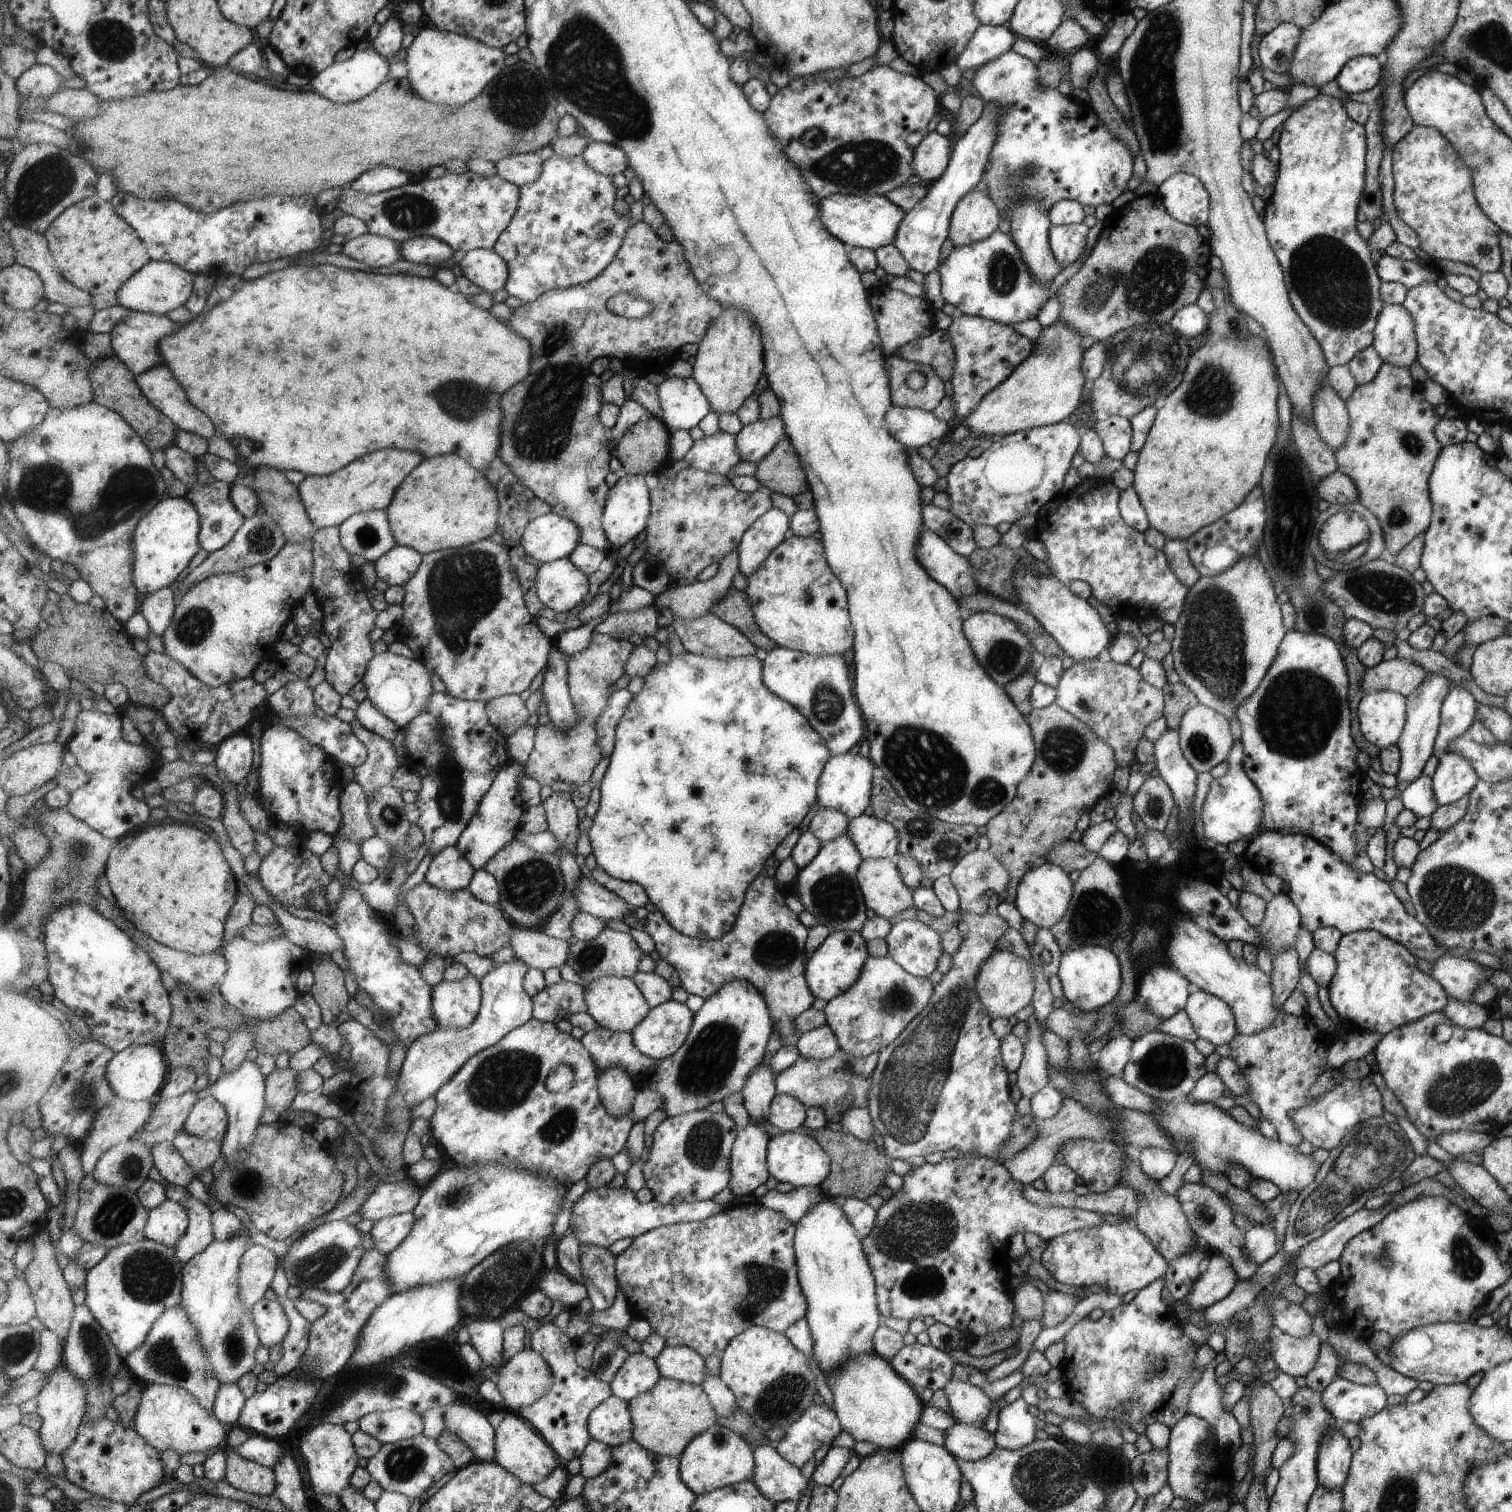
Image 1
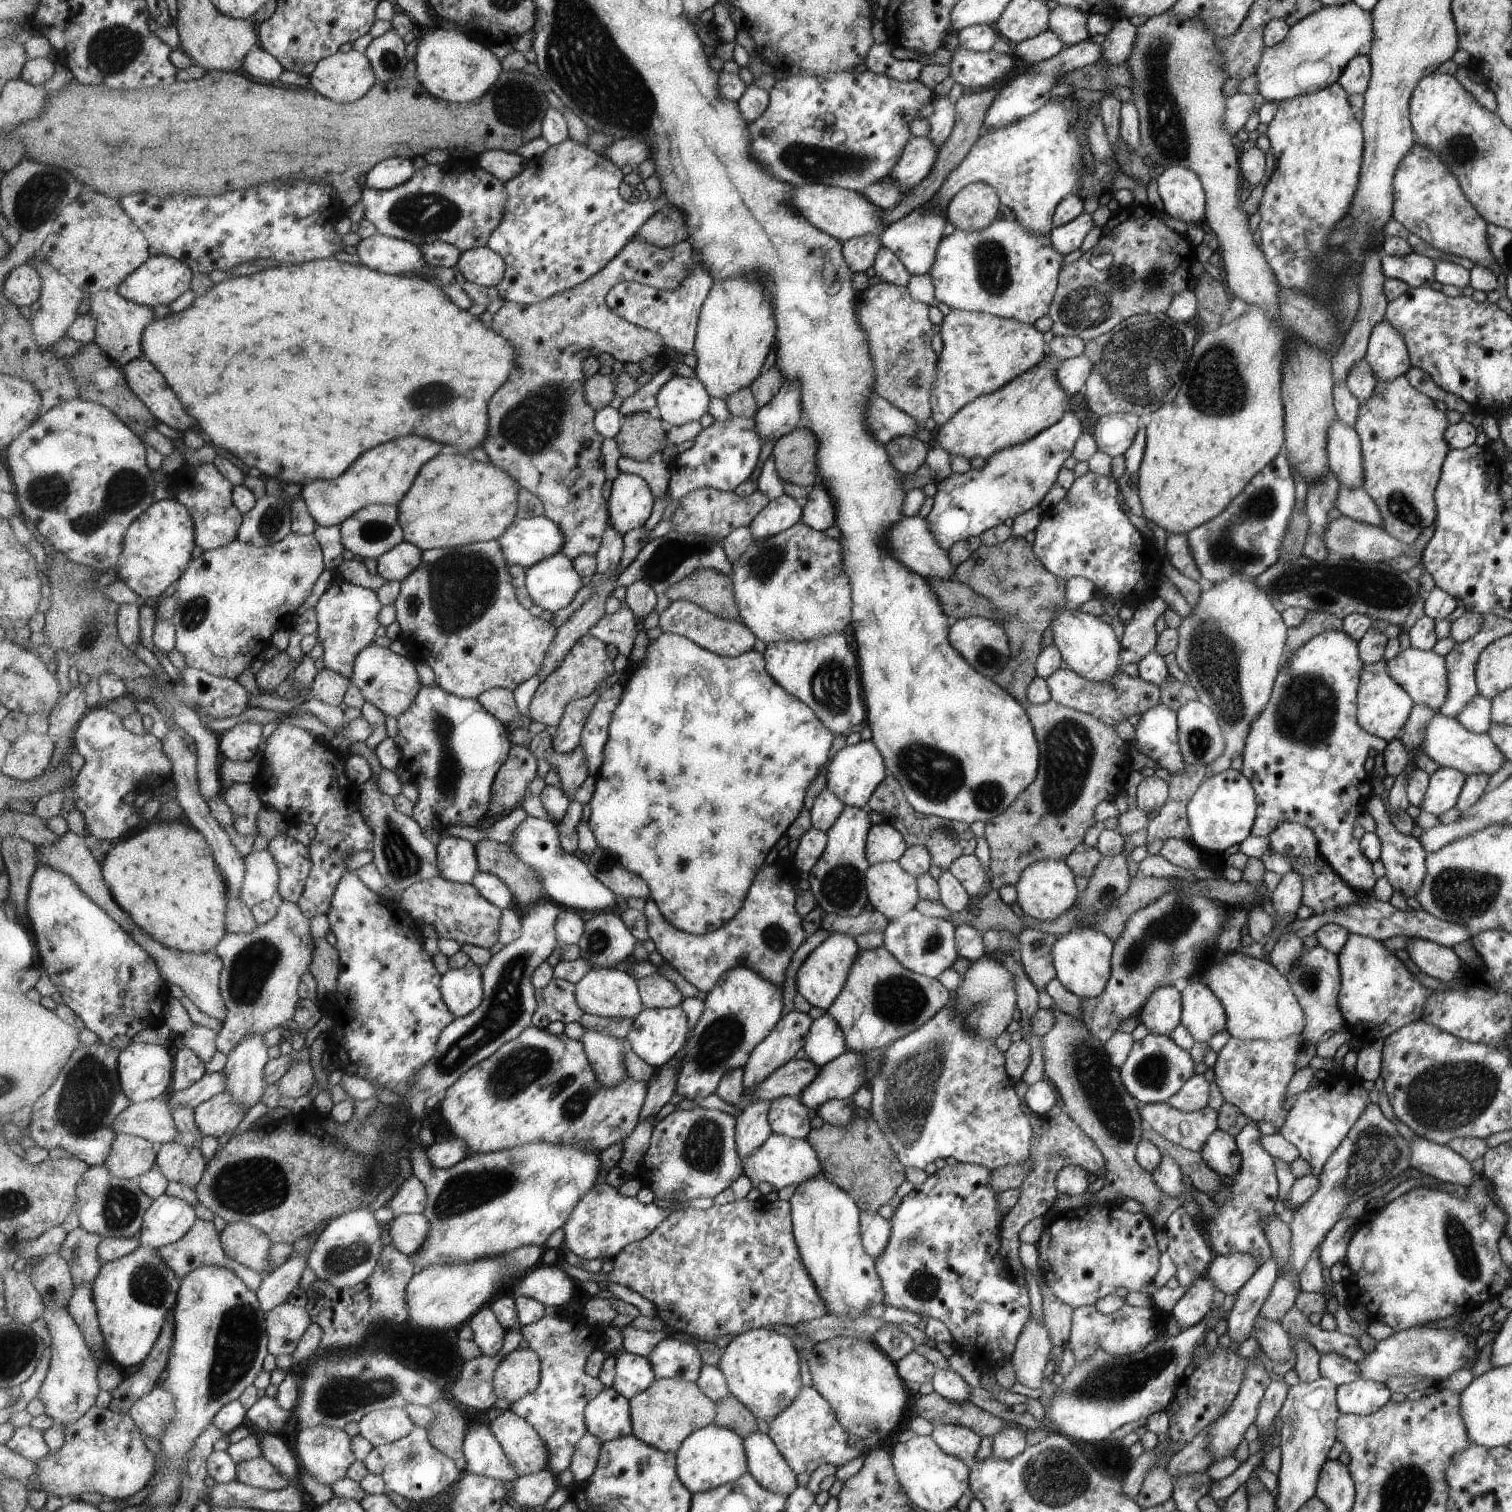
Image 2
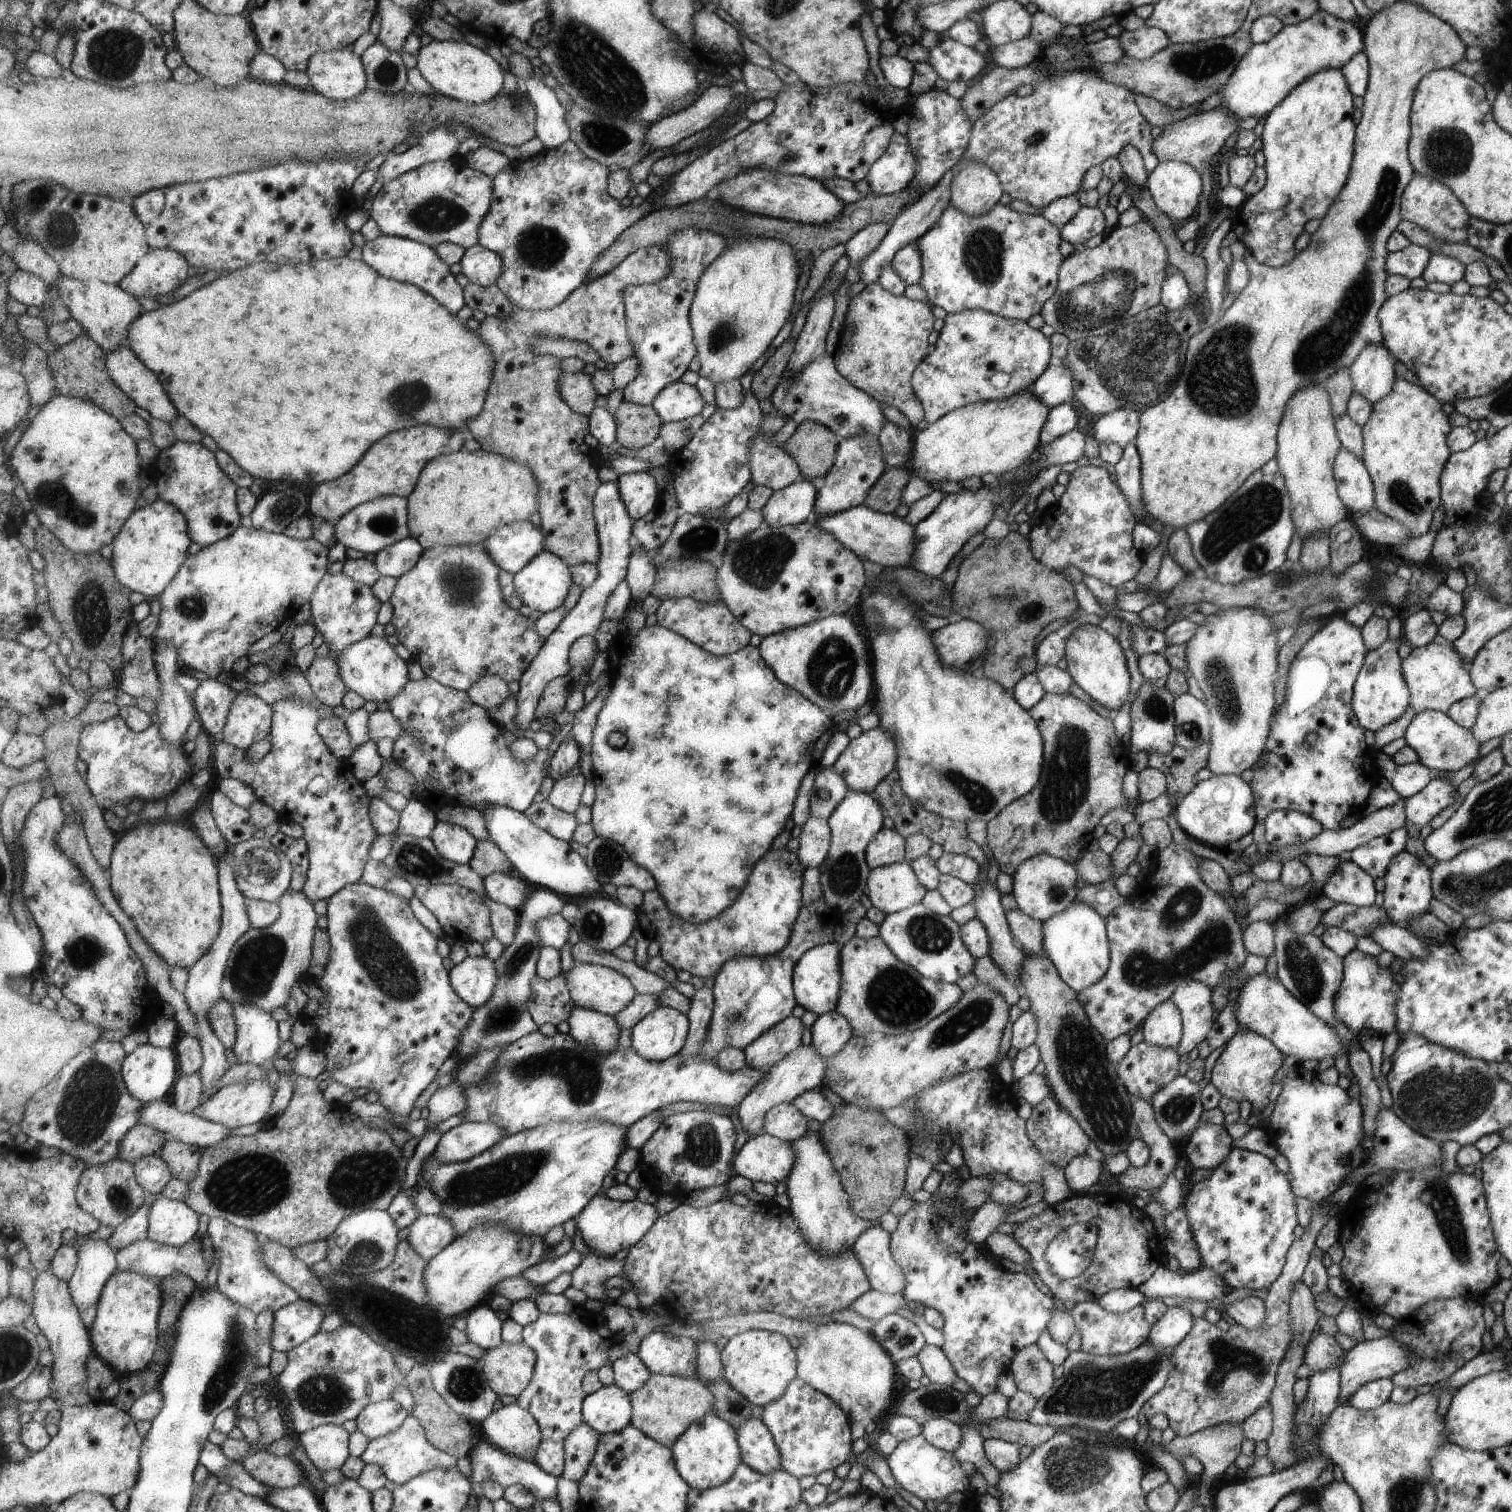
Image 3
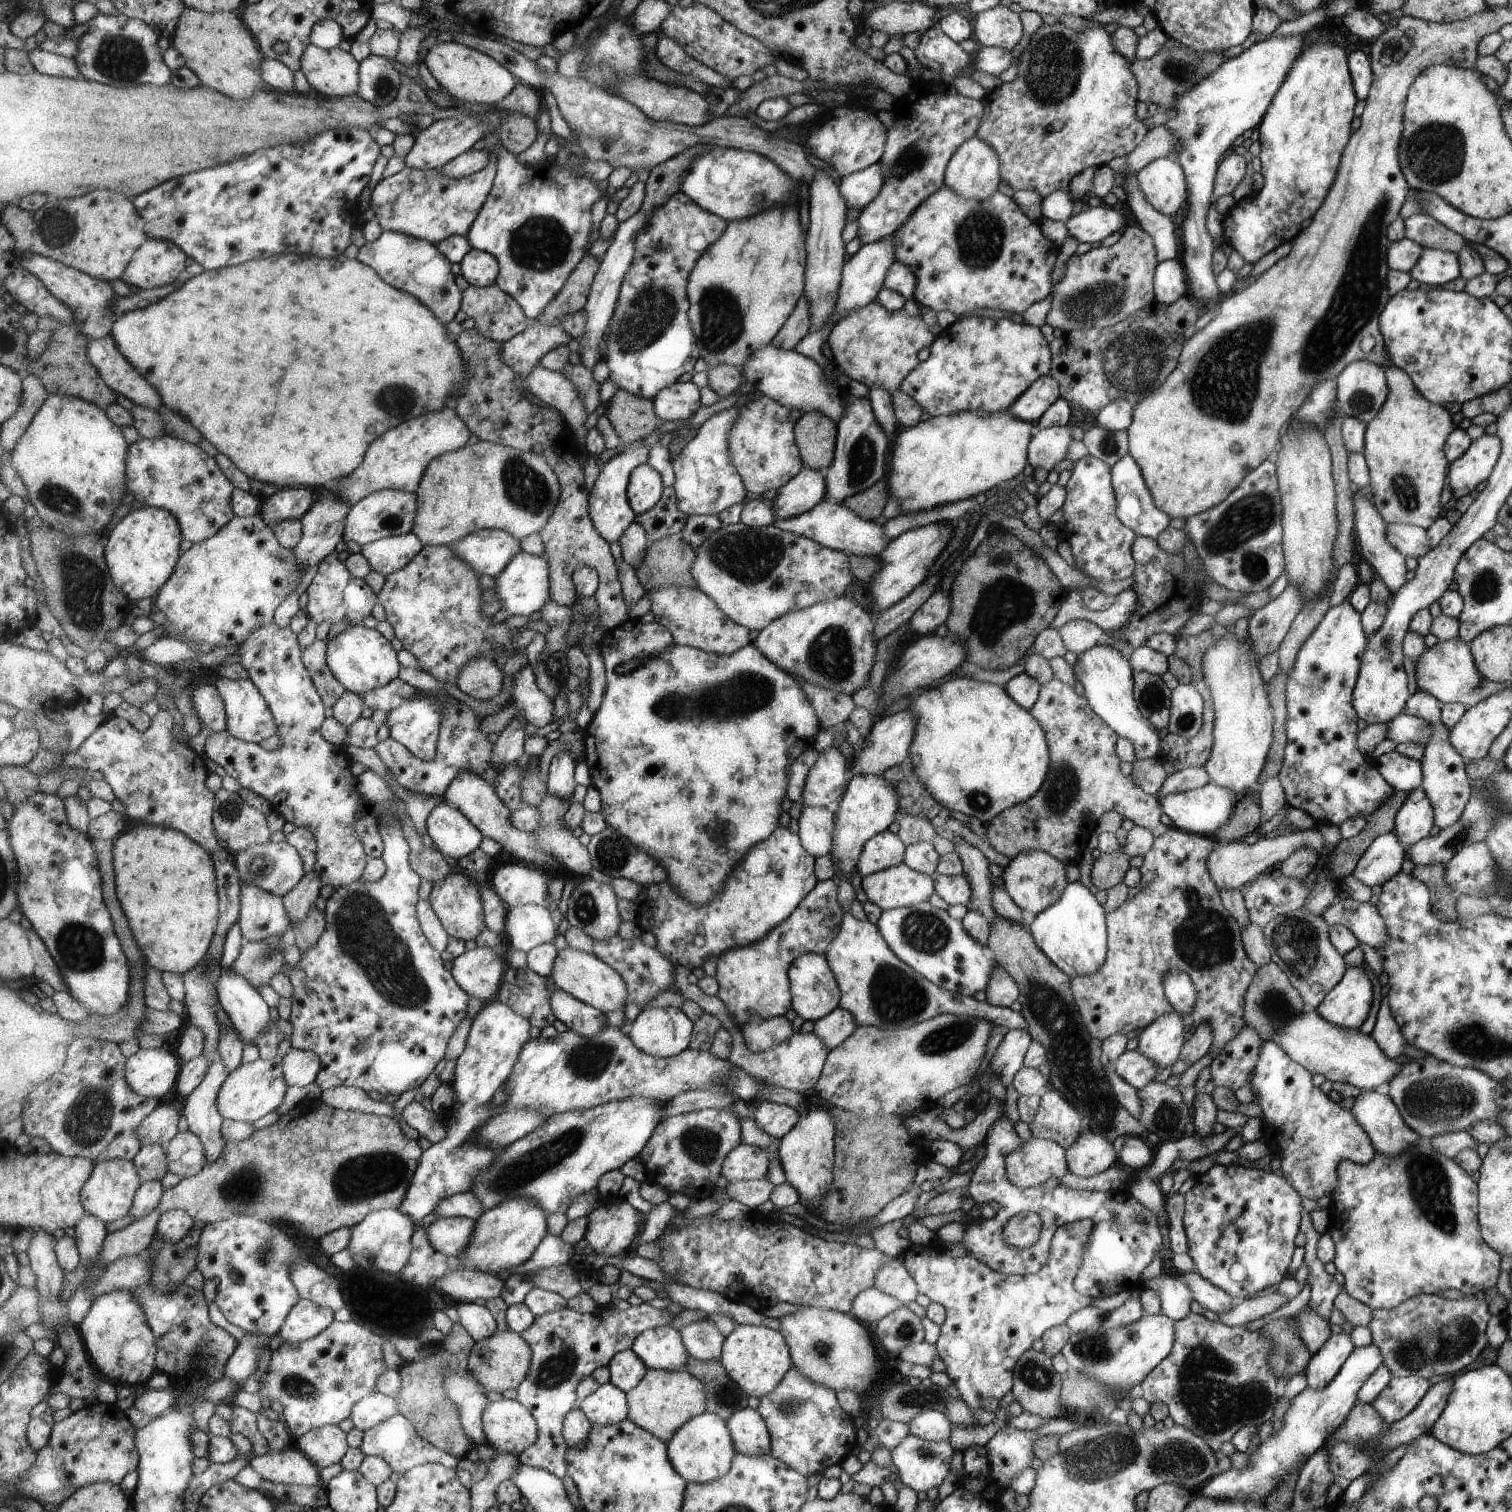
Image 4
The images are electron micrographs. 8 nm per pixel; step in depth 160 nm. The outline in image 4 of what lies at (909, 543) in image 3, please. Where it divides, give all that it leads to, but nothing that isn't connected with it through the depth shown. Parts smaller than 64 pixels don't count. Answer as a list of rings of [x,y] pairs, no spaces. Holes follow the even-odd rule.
[[[821,499],[814,507],[811,507],[809,511],[804,512],[802,515],[794,516],[792,519],[777,520],[774,524],[793,534],[810,538],[824,547],[844,552],[848,556],[878,556],[890,543],[882,526],[863,519],[858,513],[854,513],[842,504],[837,505],[835,502],[831,503],[825,499]]]

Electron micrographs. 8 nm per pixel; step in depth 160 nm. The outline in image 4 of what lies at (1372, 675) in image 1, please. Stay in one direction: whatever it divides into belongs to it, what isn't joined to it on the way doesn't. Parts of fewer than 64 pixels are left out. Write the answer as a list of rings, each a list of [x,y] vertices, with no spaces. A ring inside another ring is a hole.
[[[1458,636],[1444,641],[1438,640],[1430,648],[1425,648],[1425,652],[1414,665],[1414,671],[1415,684],[1419,691],[1430,694],[1441,704],[1459,703],[1467,709],[1504,687],[1479,674],[1470,652],[1470,644],[1463,642]]]

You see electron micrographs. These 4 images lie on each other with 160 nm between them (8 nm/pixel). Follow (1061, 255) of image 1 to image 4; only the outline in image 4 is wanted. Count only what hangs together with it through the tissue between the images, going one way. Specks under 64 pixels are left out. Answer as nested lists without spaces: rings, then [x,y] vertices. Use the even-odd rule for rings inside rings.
[[[1120,205],[1114,207],[1090,207],[1075,215],[1071,215],[1065,226],[1070,237],[1078,243],[1099,242],[1105,236],[1122,230],[1125,227],[1124,211],[1120,210]]]

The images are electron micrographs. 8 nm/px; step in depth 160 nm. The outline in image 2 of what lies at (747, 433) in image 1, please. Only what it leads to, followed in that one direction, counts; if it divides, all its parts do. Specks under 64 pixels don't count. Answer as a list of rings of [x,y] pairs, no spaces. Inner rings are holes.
[[[785,380],[783,388],[777,393],[777,396],[766,404],[764,407],[760,407],[757,411],[757,430],[759,436],[762,438],[762,444],[772,442],[774,445],[778,440],[781,440],[788,432],[791,432],[800,423],[800,400],[799,391],[797,390],[797,382],[791,382]]]

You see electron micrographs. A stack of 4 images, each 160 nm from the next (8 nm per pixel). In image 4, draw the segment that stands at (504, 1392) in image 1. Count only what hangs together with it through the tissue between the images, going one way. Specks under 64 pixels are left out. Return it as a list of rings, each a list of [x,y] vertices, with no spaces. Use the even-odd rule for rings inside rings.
[[[498,1330],[491,1338],[475,1343],[470,1354],[468,1370],[482,1382],[487,1391],[494,1390],[501,1393],[519,1388],[530,1371],[532,1358],[531,1345],[523,1338],[522,1333]]]

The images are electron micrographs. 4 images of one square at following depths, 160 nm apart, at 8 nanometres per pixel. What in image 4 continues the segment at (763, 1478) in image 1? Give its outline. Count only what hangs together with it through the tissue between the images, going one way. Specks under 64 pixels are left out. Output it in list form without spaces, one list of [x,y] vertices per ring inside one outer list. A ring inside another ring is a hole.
[[[758,1409],[738,1410],[727,1422],[738,1453],[750,1457],[773,1455],[771,1431]]]

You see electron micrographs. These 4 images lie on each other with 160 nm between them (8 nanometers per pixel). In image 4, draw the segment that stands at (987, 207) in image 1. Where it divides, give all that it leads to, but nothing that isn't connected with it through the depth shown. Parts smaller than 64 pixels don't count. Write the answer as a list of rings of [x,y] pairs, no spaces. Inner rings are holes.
[[[975,136],[968,138],[953,152],[944,168],[943,186],[954,190],[960,197],[984,201],[994,194],[1001,169],[996,152],[981,138]]]

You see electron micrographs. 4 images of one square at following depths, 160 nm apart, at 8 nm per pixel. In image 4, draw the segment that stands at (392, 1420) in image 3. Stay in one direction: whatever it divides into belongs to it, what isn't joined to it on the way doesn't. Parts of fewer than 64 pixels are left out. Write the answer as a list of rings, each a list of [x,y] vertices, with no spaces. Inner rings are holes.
[[[375,1393],[360,1400],[353,1407],[350,1419],[355,1427],[367,1432],[370,1428],[381,1424],[399,1412],[398,1402],[395,1397]]]

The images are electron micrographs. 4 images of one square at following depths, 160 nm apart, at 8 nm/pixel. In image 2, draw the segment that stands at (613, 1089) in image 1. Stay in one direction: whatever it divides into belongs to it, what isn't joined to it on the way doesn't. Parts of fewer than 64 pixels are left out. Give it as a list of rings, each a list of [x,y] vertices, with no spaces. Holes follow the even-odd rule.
[[[584,1029],[580,1039],[584,1042],[594,1072],[604,1087],[619,1086],[629,1074],[625,1066],[625,1054],[632,1050],[627,1038],[613,1038],[597,1031]]]

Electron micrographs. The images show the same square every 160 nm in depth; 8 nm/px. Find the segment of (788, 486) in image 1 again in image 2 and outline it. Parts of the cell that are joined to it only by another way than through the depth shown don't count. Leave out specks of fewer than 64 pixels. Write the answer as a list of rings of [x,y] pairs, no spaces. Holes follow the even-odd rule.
[[[800,424],[776,442],[771,453],[775,455],[775,464],[783,481],[800,487],[808,484],[815,485],[818,481],[815,460],[818,446],[815,440],[817,437],[807,427]]]

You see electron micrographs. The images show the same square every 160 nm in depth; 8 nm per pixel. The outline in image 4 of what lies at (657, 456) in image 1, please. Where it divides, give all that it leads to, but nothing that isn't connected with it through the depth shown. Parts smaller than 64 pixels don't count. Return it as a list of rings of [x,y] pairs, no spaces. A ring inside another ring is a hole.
[[[621,388],[610,398],[603,411],[621,444],[627,446],[647,438],[663,422],[655,410],[654,399],[640,397]]]

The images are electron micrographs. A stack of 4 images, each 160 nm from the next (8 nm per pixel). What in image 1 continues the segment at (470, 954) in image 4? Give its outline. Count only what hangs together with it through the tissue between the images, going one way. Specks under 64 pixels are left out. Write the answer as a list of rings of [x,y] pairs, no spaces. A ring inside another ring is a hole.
[[[469,974],[462,981],[443,979],[434,987],[434,1013],[439,1028],[468,1029],[482,1007],[482,981]]]

